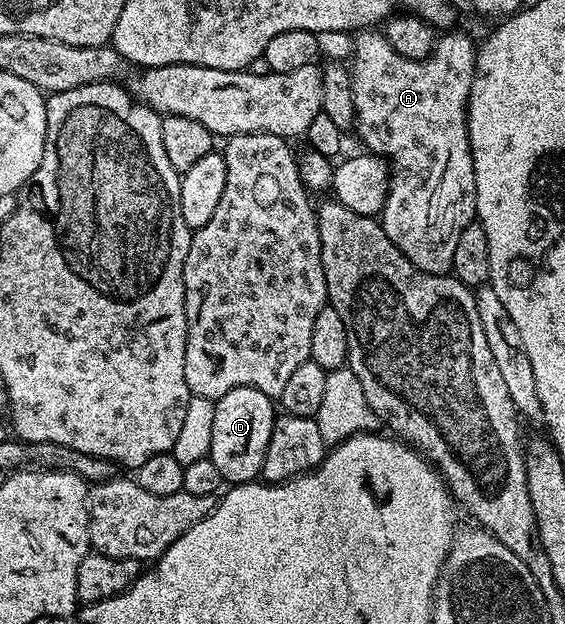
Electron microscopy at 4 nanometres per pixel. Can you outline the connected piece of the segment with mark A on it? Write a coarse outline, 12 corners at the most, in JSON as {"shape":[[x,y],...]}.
{"shape":[[353,34],[356,134],[391,168],[384,231],[452,270],[478,211],[478,51]]}

